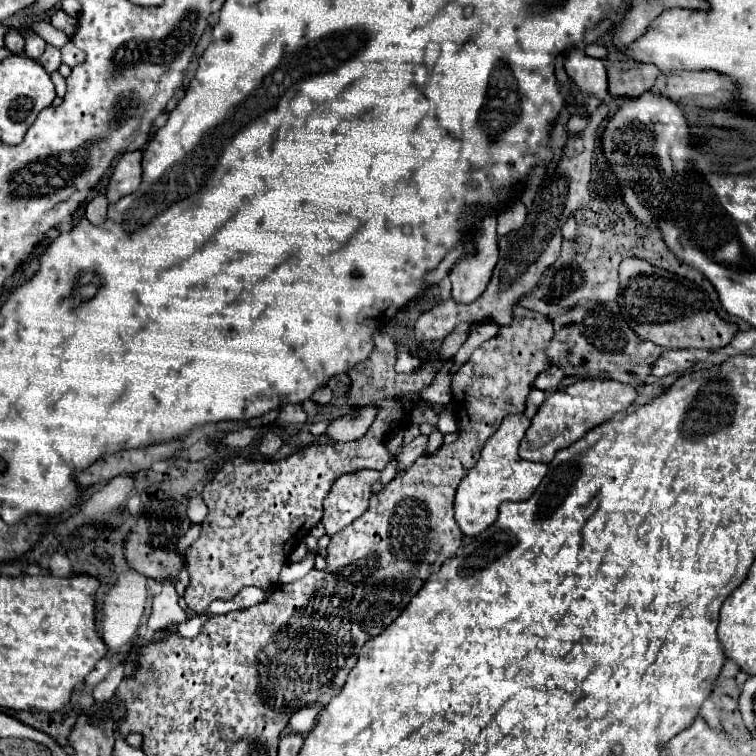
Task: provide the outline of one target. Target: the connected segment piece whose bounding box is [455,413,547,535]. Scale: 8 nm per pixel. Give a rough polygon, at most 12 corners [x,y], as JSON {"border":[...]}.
{"border":[[509,415],[459,483],[455,521],[477,535],[547,473],[519,457],[531,421]]}

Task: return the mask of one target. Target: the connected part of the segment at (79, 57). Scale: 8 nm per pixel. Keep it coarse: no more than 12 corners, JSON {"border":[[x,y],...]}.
{"border":[[67,41],[61,47],[61,59],[69,67],[79,65],[85,53]]}

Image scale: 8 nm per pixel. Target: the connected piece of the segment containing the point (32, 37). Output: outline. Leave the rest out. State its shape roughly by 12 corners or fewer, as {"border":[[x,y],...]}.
{"border":[[31,29],[23,31],[25,55],[39,59],[45,41]]}

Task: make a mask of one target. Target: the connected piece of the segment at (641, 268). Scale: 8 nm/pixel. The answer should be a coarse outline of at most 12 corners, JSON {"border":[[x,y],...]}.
{"border":[[643,259],[619,267],[619,309],[665,349],[725,347],[707,291]]}

